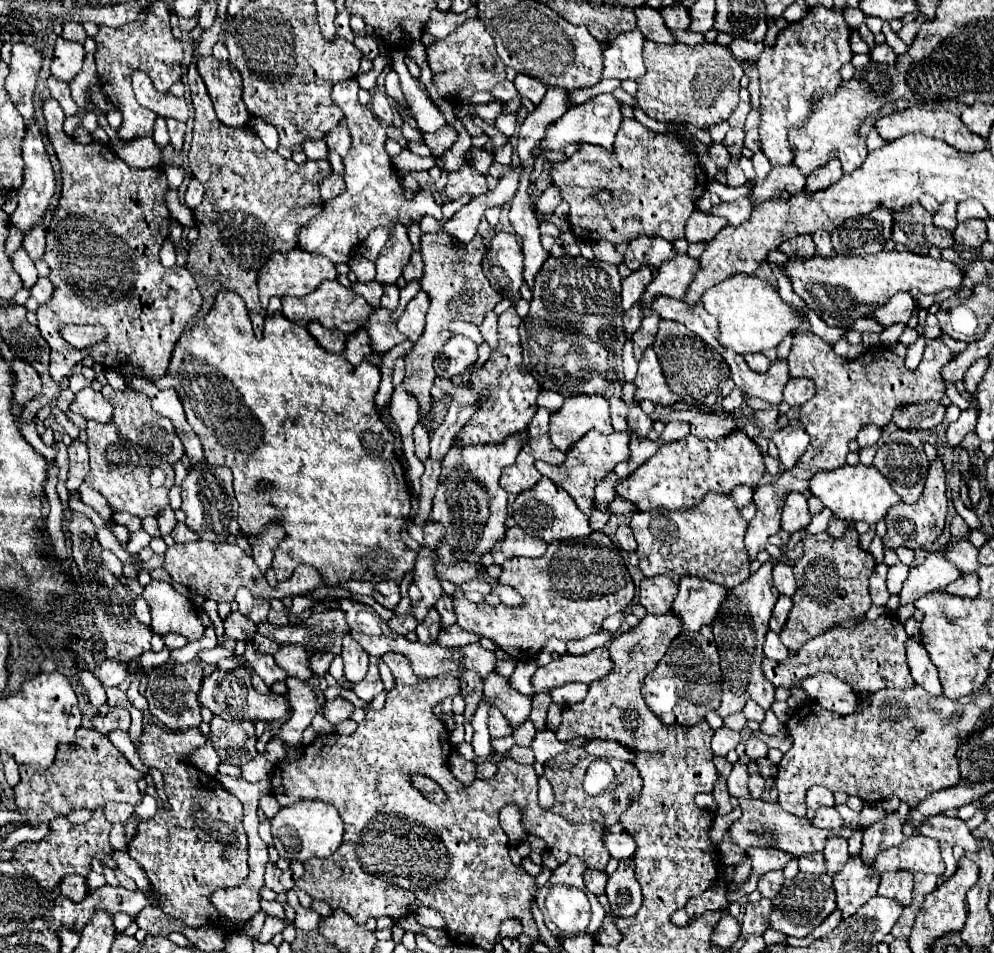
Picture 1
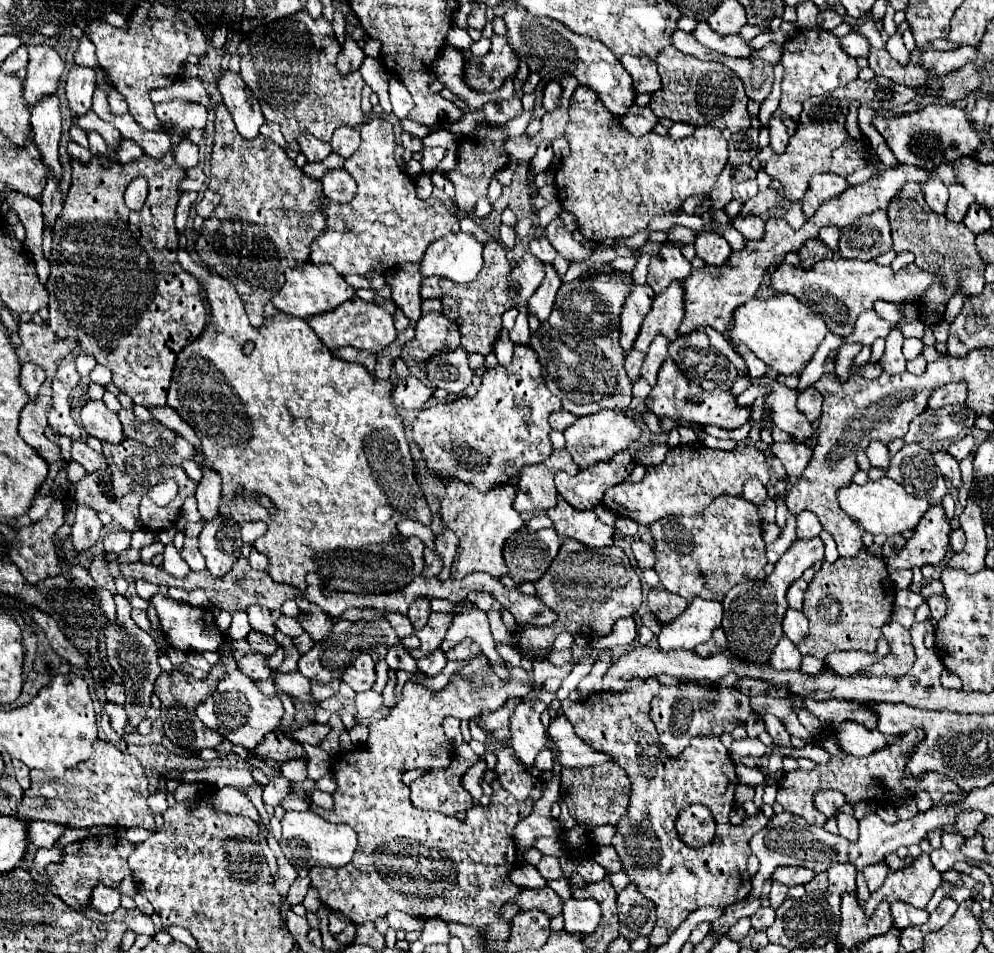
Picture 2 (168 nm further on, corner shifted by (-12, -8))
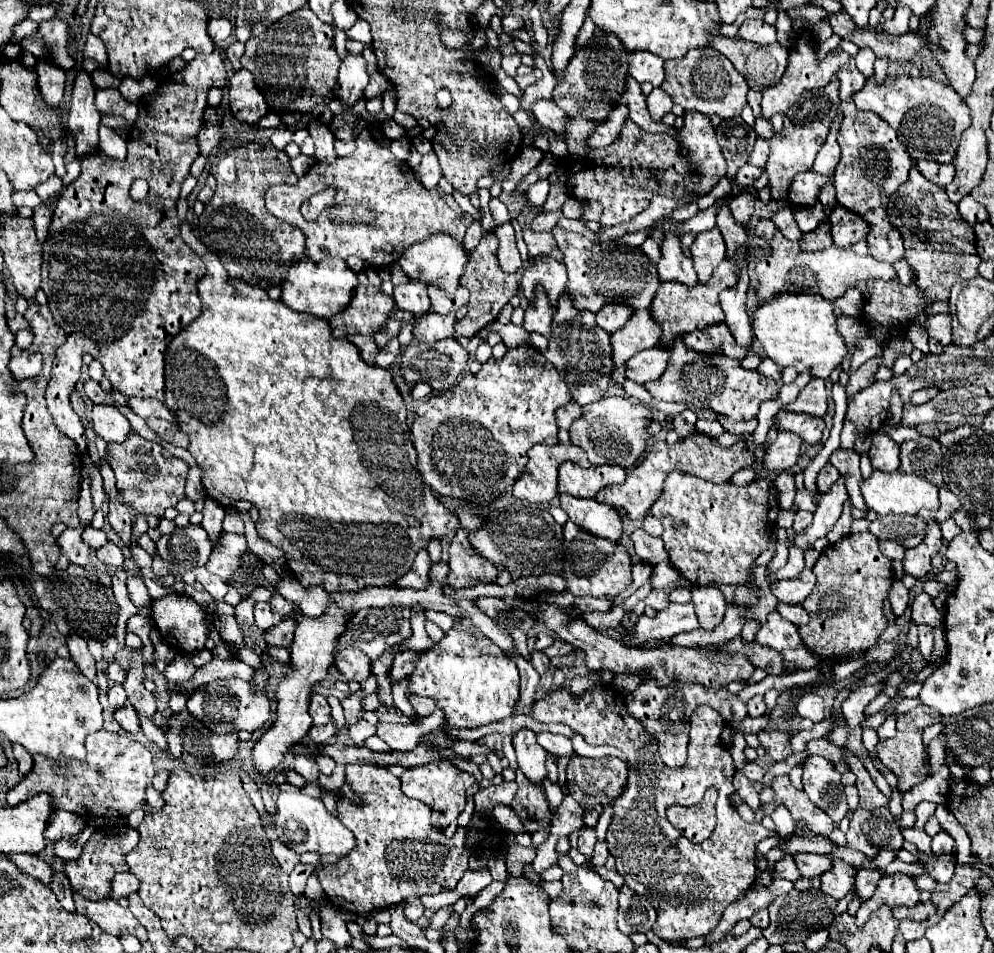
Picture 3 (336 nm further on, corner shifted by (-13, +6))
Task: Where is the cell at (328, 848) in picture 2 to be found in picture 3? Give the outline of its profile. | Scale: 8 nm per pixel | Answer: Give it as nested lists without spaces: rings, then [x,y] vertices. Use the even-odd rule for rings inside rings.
[[[281,792],[277,798],[277,814],[275,814],[275,832],[277,838],[289,846],[293,852],[317,852],[317,854],[335,854],[347,856],[355,846],[355,836],[349,828],[345,828],[339,818],[327,812],[325,804],[319,798],[311,798],[301,792]]]

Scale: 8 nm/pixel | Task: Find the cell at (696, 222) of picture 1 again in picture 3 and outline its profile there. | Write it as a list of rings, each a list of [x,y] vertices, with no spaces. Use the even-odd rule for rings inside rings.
[[[713,228],[709,232],[697,234],[697,240],[691,246],[691,258],[697,280],[705,284],[711,278],[713,270],[725,260],[725,242],[721,238],[721,232]]]

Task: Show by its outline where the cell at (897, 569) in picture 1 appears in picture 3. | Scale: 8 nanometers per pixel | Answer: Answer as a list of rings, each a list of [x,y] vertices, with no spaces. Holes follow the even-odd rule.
[[[881,540],[881,542],[879,542],[879,548],[881,548],[881,552],[883,552],[887,558],[891,558],[891,560],[903,560],[905,548],[903,548],[901,544],[897,544],[897,542],[893,542],[893,540]]]

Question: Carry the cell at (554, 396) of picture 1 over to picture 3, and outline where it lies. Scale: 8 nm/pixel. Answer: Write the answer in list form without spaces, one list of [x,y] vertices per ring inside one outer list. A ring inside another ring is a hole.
[[[569,402],[569,404],[565,404],[559,412],[557,412],[557,424],[559,424],[559,428],[561,430],[569,430],[569,426],[571,426],[571,422],[573,420],[577,420],[579,416],[581,416],[581,406],[577,404],[577,402]]]

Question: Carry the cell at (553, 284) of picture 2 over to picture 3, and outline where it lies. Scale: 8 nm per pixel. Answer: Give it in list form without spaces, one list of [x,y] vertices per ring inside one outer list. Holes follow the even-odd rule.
[[[537,290],[535,300],[529,304],[525,310],[525,322],[523,328],[527,332],[537,332],[543,334],[545,338],[551,336],[551,320],[553,320],[553,308],[549,306],[549,300],[545,298],[543,290]]]

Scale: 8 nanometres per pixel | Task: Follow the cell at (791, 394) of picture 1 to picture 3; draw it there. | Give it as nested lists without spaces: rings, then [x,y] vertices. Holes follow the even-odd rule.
[[[811,378],[811,382],[801,390],[795,402],[787,404],[787,412],[799,412],[799,414],[811,414],[823,418],[827,414],[827,390],[825,382],[821,378]]]

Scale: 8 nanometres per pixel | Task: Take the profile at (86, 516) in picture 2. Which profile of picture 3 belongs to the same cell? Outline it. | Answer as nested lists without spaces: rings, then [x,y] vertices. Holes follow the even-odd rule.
[[[81,524],[79,528],[73,528],[73,530],[67,528],[57,538],[57,544],[61,548],[61,554],[69,560],[69,564],[87,566],[87,562],[89,562],[89,546],[81,540],[81,532],[85,528],[87,528],[85,524]]]

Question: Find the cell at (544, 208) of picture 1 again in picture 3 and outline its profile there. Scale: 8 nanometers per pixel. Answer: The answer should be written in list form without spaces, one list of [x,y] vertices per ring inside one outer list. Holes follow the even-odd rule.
[[[553,228],[553,236],[557,240],[557,248],[563,252],[563,262],[567,266],[569,282],[567,290],[573,298],[573,306],[577,310],[597,312],[607,304],[625,304],[633,310],[649,308],[653,294],[659,288],[657,266],[643,254],[641,246],[627,246],[619,240],[607,242],[603,246],[595,244],[589,250],[589,238],[579,236],[575,232],[567,232],[561,228]]]

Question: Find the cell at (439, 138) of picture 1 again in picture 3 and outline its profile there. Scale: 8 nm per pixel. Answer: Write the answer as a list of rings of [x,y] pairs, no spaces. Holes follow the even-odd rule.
[[[429,152],[429,154],[423,156],[415,178],[417,178],[417,182],[421,182],[427,190],[437,188],[437,182],[439,182],[439,178],[441,178],[441,168],[439,168],[439,160],[437,160],[437,154],[435,154],[435,152]]]

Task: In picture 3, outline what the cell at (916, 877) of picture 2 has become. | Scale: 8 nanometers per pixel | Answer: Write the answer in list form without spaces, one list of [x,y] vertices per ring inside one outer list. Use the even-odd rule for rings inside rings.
[[[907,874],[885,876],[879,880],[879,884],[873,892],[873,898],[869,898],[869,902],[861,904],[861,908],[855,916],[855,924],[857,924],[857,928],[863,928],[865,922],[869,920],[869,916],[883,904],[889,908],[895,908],[895,906],[915,906],[917,902],[919,902],[919,890]]]

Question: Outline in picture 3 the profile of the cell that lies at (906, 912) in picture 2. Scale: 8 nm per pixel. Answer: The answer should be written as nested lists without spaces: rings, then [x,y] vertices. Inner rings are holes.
[[[923,902],[923,904],[917,904],[917,906],[911,906],[911,908],[893,908],[893,918],[897,920],[915,920],[915,922],[921,922],[921,920],[927,920],[929,916],[935,914],[935,906],[931,902]]]

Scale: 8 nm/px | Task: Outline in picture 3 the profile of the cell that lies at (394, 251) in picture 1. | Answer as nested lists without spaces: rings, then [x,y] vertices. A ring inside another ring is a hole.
[[[407,282],[399,284],[393,290],[393,300],[399,310],[407,310],[411,314],[425,314],[431,308],[429,296],[427,296],[427,286],[421,286],[421,282]]]

